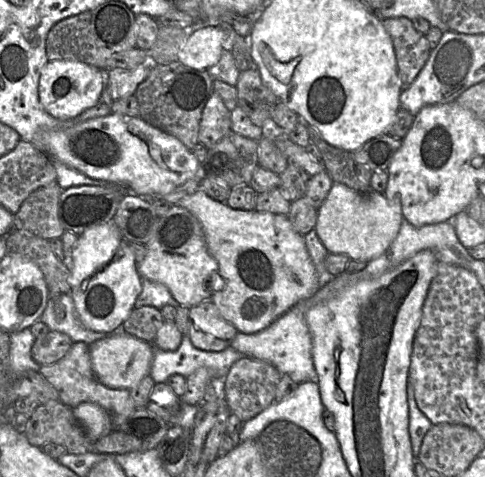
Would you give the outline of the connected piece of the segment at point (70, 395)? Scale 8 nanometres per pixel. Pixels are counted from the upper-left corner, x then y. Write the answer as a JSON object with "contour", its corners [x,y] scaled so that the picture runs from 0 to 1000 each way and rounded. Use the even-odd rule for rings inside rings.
{"contour":[[[153,717],[140,740],[124,755],[85,765],[80,782],[101,799],[122,824],[122,841],[151,857],[169,843],[190,843],[216,857],[229,872],[231,901],[247,895],[276,860],[266,818],[227,813],[208,803],[188,771],[186,725],[173,717]]]}

